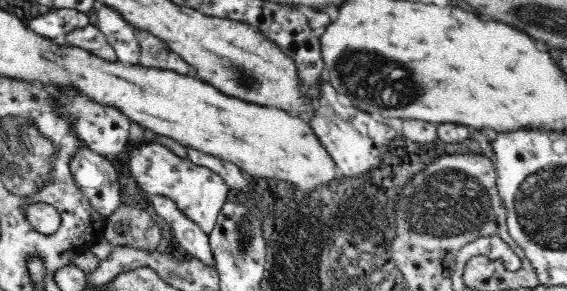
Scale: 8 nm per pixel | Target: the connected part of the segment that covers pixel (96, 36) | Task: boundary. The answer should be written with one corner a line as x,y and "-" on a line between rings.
91,24
84,28
68,33
61,41
57,41
59,46
67,48
81,48
107,62
116,62
118,55
115,48
107,41
107,38
99,31
97,26

